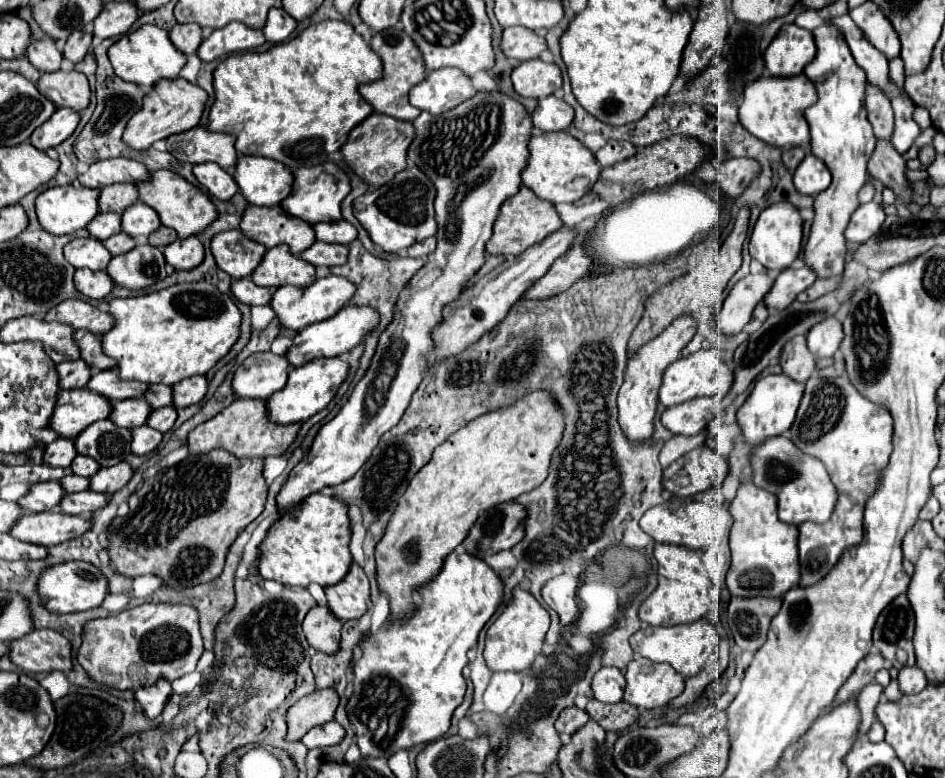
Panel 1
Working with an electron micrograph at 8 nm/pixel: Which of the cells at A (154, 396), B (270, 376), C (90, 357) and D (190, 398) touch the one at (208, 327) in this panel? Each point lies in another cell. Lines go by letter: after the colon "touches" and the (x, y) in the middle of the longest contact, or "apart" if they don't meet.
A: touches (160, 383)
B: apart
C: touches (106, 354)
D: touches (188, 377)

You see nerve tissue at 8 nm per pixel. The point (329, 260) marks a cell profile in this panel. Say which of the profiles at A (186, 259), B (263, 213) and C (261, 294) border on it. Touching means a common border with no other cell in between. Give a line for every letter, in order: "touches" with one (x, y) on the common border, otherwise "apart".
A: apart
B: touches (307, 248)
C: apart

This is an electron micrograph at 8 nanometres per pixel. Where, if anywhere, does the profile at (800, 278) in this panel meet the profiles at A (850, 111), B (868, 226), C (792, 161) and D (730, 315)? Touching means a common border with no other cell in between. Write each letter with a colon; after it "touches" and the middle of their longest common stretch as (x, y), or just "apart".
A: touches (813, 269)
B: apart
C: apart
D: touches (768, 290)

